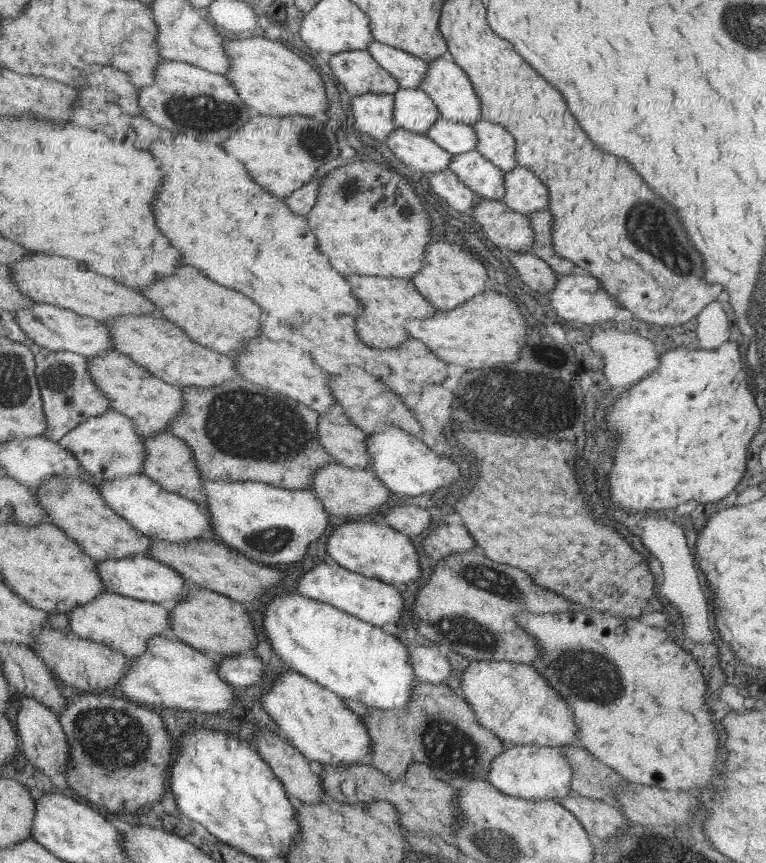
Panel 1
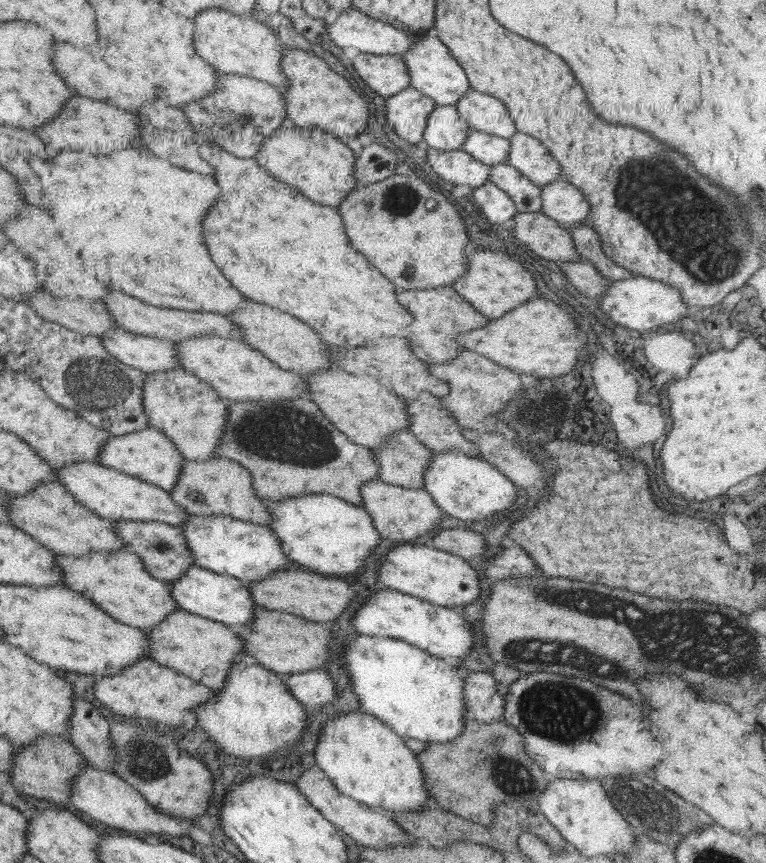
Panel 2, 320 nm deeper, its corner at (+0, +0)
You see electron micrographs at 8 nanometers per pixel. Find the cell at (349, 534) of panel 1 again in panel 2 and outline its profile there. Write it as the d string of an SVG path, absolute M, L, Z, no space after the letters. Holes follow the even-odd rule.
M396 542L393 549L389 549L379 559L379 571L377 571L377 583L383 584L391 591L397 591L430 602L437 606L445 606L449 609L459 609L467 604L473 604L479 598L479 583L477 574L459 555L435 549L432 546L417 545L413 542Z

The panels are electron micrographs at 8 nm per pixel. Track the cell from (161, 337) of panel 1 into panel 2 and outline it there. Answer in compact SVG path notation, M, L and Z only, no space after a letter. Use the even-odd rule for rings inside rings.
M221 335L191 336L176 342L178 366L203 379L226 401L295 400L307 398L308 388L302 375L283 370L241 338Z

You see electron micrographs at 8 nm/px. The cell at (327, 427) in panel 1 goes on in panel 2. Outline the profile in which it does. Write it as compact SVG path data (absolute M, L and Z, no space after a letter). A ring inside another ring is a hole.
M410 432L390 434L378 448L370 450L378 464L377 479L403 488L422 488L423 473L431 460L432 450Z

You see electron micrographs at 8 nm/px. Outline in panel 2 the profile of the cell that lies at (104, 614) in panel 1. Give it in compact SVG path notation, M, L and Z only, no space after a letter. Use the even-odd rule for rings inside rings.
M180 609L167 615L165 621L145 632L145 636L149 644L147 659L186 675L196 683L204 683L213 691L223 687L227 670L234 662L246 659L237 630Z

